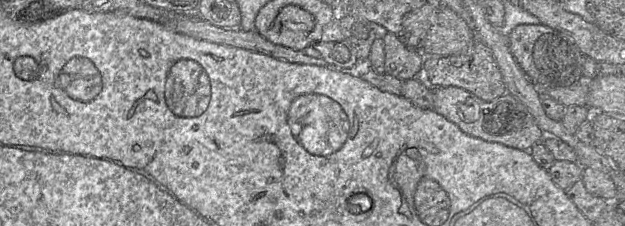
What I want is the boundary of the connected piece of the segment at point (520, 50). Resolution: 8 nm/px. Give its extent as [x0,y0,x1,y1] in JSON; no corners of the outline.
[507,24,587,89]

